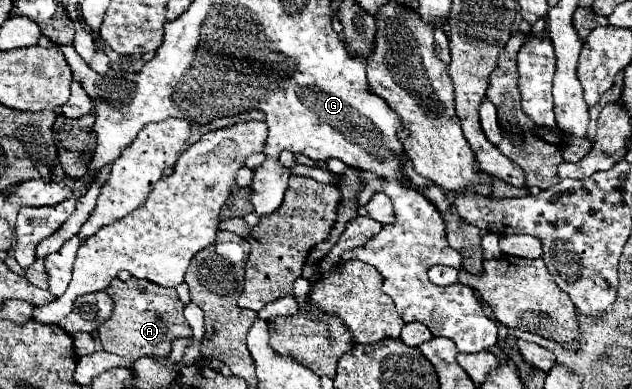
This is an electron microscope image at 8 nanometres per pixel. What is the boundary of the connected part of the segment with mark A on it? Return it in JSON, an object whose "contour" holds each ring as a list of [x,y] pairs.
{"contour":[[[135,277],[121,281],[113,279],[105,293],[113,299],[111,317],[99,327],[103,349],[125,359],[139,357],[169,357],[171,343],[179,337],[191,337],[191,327],[183,317],[183,303],[175,289],[155,285],[151,281],[139,281]]]}

